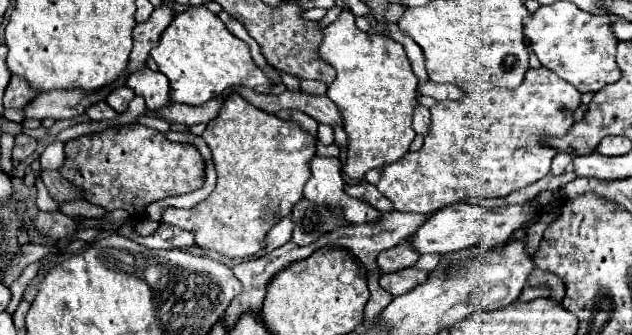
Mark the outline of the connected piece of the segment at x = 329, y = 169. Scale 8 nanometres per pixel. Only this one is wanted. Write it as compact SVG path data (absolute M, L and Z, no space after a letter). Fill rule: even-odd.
M315 155L309 161L311 179L305 183L305 199L315 205L323 205L339 215L347 223L377 223L381 221L381 211L365 203L363 199L355 199L345 193L347 183L341 177L341 161L339 157L319 157Z

